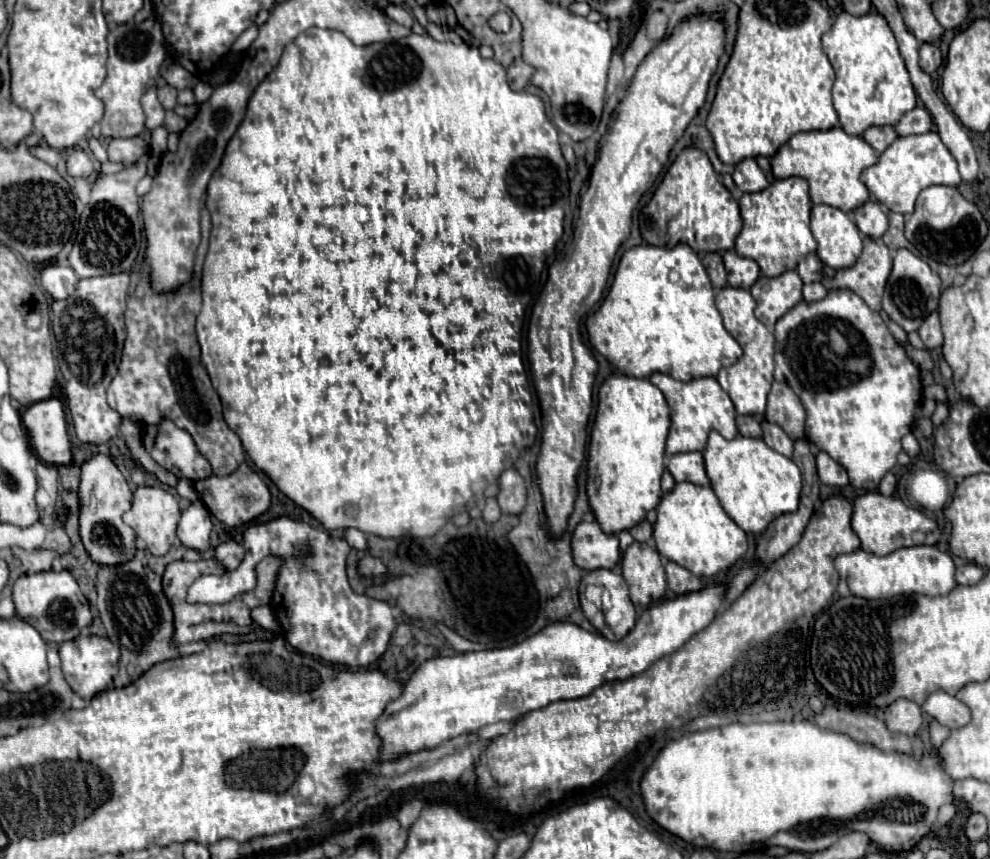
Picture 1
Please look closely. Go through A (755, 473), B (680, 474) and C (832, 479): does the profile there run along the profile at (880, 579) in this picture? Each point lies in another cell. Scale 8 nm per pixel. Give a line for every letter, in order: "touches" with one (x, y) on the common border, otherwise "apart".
A: apart
B: apart
C: apart

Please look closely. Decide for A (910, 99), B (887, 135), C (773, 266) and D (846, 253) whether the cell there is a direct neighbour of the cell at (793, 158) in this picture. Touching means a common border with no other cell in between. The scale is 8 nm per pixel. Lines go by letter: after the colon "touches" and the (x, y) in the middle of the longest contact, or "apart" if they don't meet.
A: touches (848, 133)
B: touches (869, 144)
C: touches (804, 179)
D: touches (834, 207)

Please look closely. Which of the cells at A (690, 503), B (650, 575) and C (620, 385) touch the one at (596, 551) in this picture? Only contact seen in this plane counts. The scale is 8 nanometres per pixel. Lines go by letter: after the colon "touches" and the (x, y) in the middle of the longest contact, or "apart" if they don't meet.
A: apart
B: touches (619, 559)
C: touches (602, 528)

